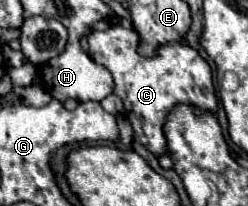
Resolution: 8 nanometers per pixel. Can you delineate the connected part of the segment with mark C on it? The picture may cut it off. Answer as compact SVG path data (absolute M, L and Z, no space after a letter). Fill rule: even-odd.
M112 26L104 32L92 30L88 36L88 54L94 62L106 66L112 72L114 94L124 102L124 110L134 128L136 142L160 158L167 152L167 142L162 132L166 114L180 102L216 112L214 80L208 62L186 42L170 42L158 46L154 56L142 56L138 52L140 42L142 40L136 30L126 30L122 26Z

